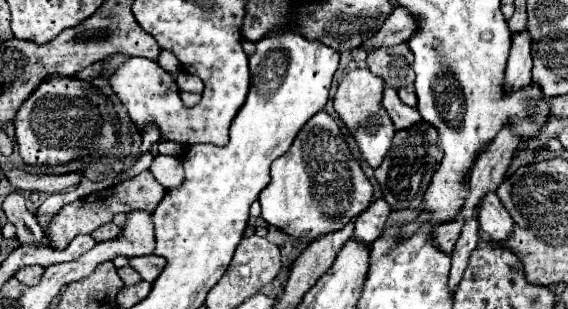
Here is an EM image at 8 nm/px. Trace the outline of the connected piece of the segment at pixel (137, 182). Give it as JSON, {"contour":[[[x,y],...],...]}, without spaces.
{"contour":[[[144,170],[140,172],[138,176],[126,180],[126,182],[120,182],[116,186],[110,186],[110,188],[104,188],[96,194],[90,194],[90,196],[84,196],[84,198],[78,198],[70,204],[64,204],[60,208],[60,212],[56,212],[48,224],[48,240],[50,240],[50,248],[54,250],[64,250],[68,242],[72,242],[74,236],[78,234],[90,234],[92,230],[96,230],[98,226],[110,222],[118,212],[134,212],[134,210],[144,210],[144,212],[154,212],[156,210],[156,204],[160,204],[160,200],[164,198],[166,190],[156,182],[156,178],[152,176],[150,170]]]}

